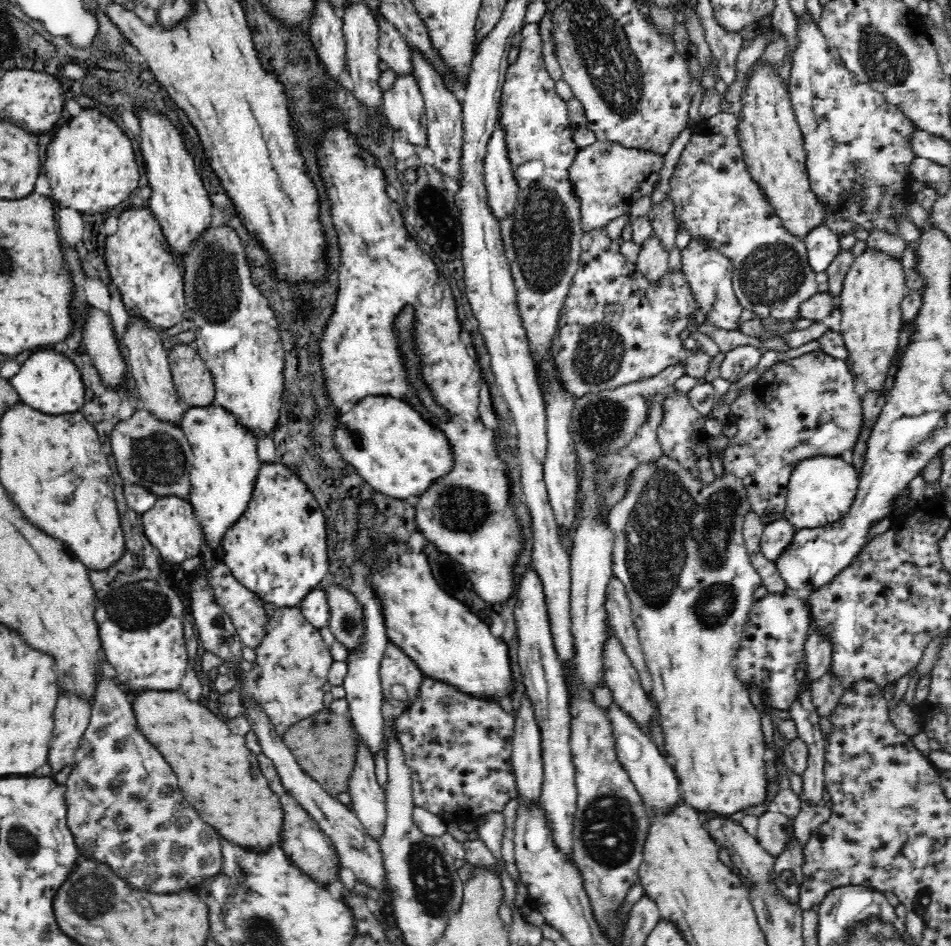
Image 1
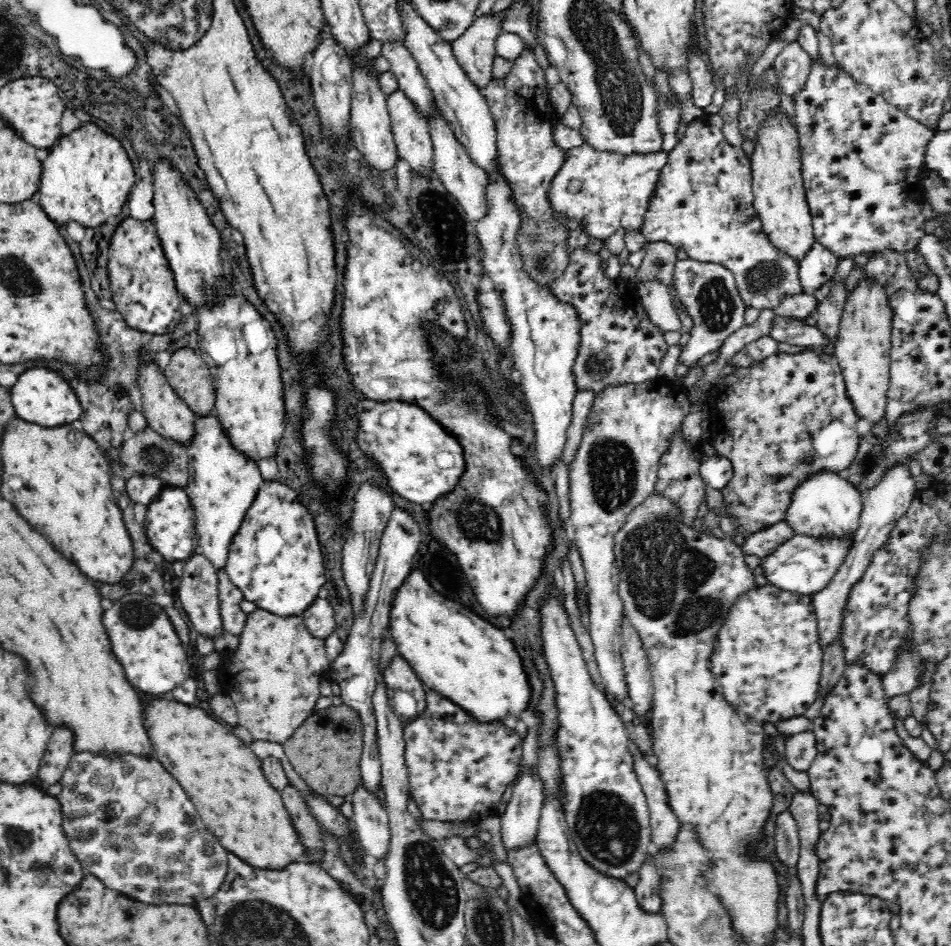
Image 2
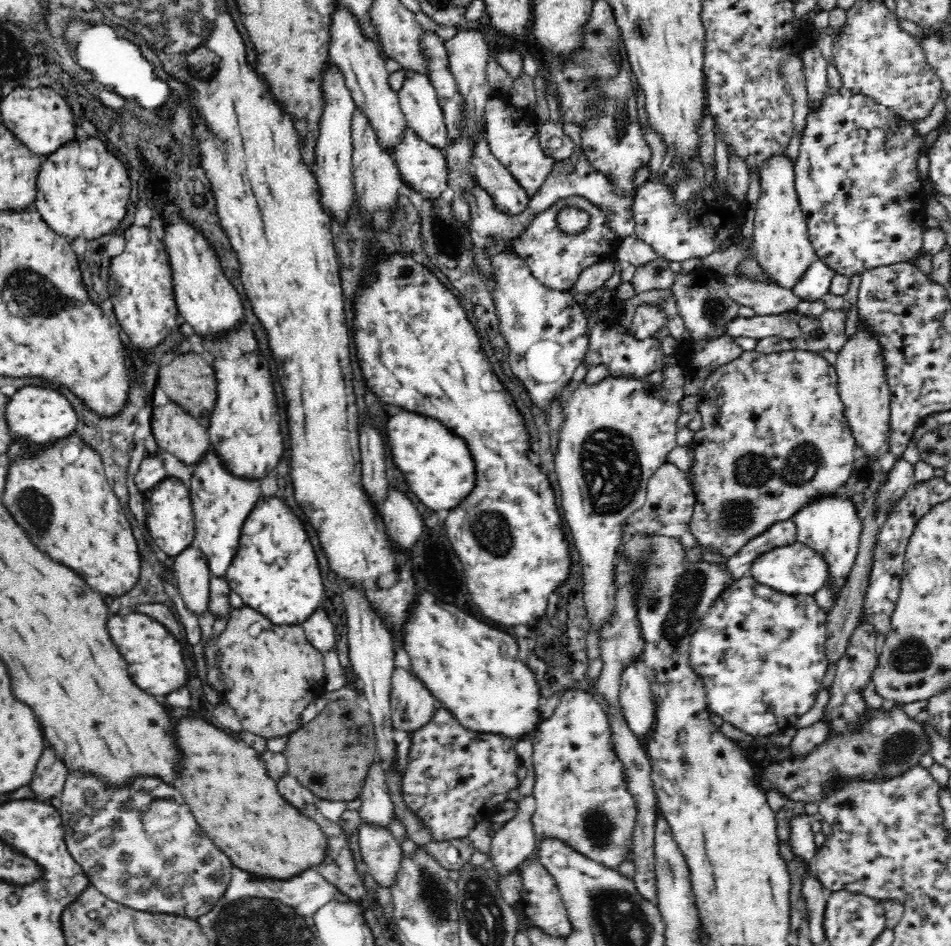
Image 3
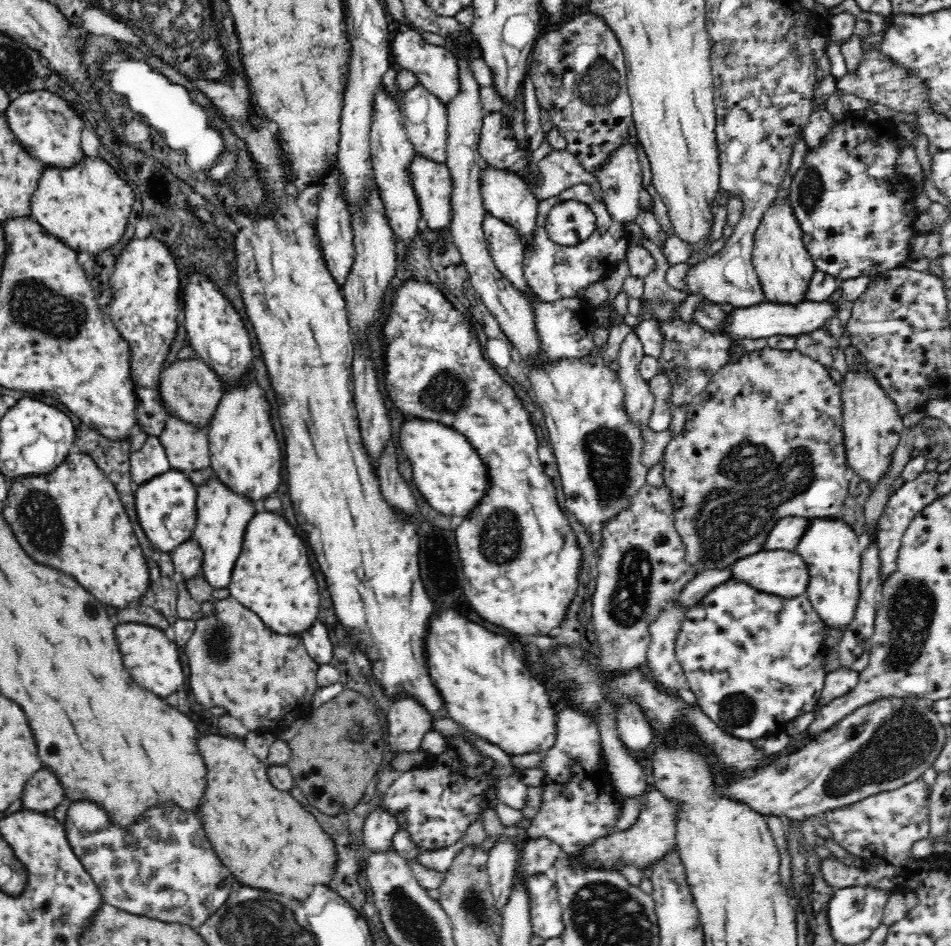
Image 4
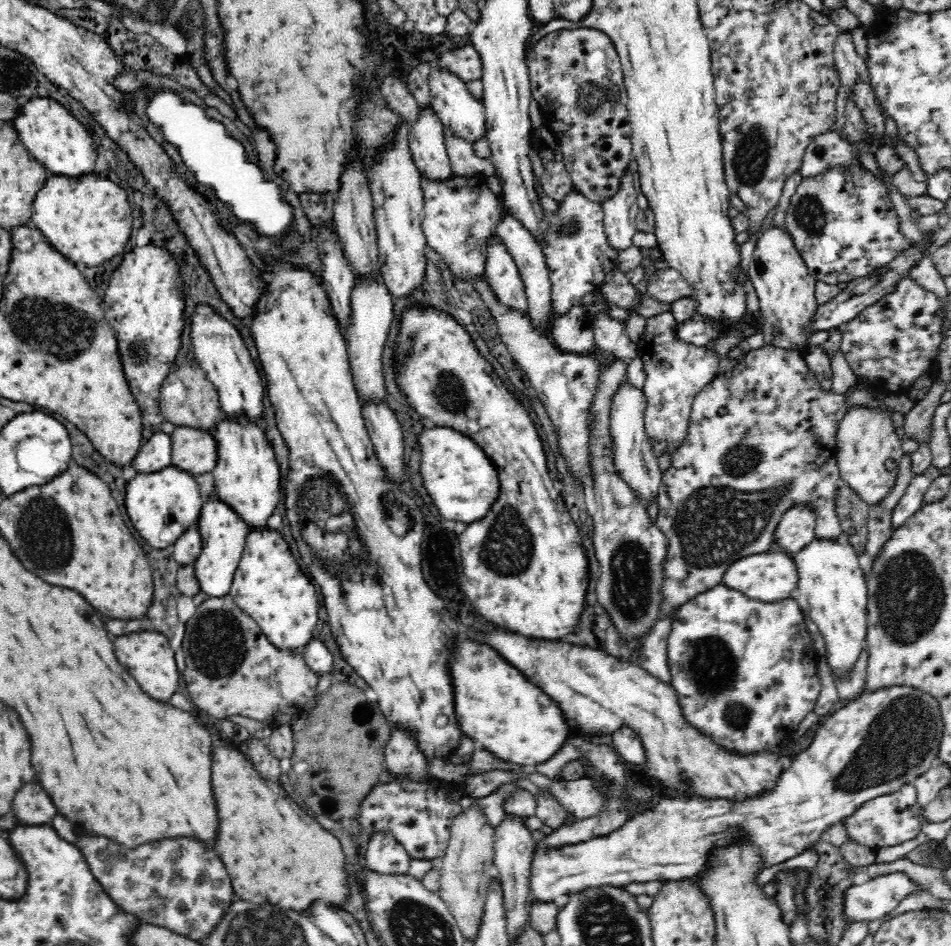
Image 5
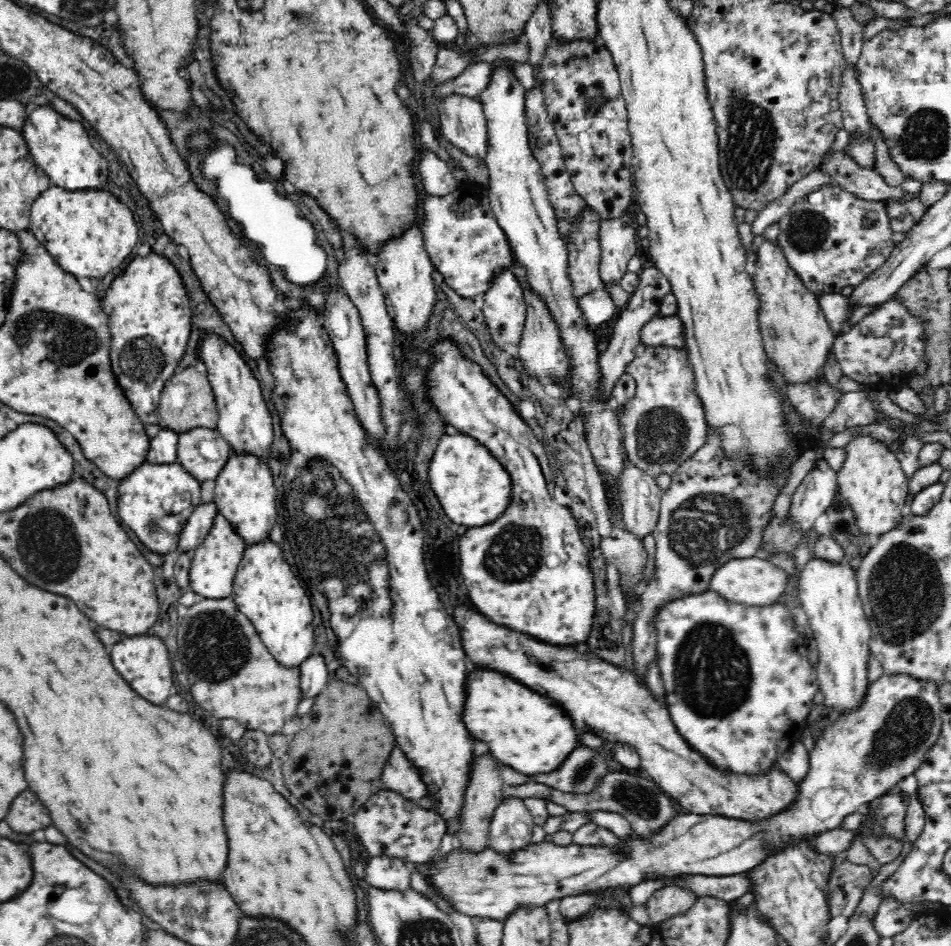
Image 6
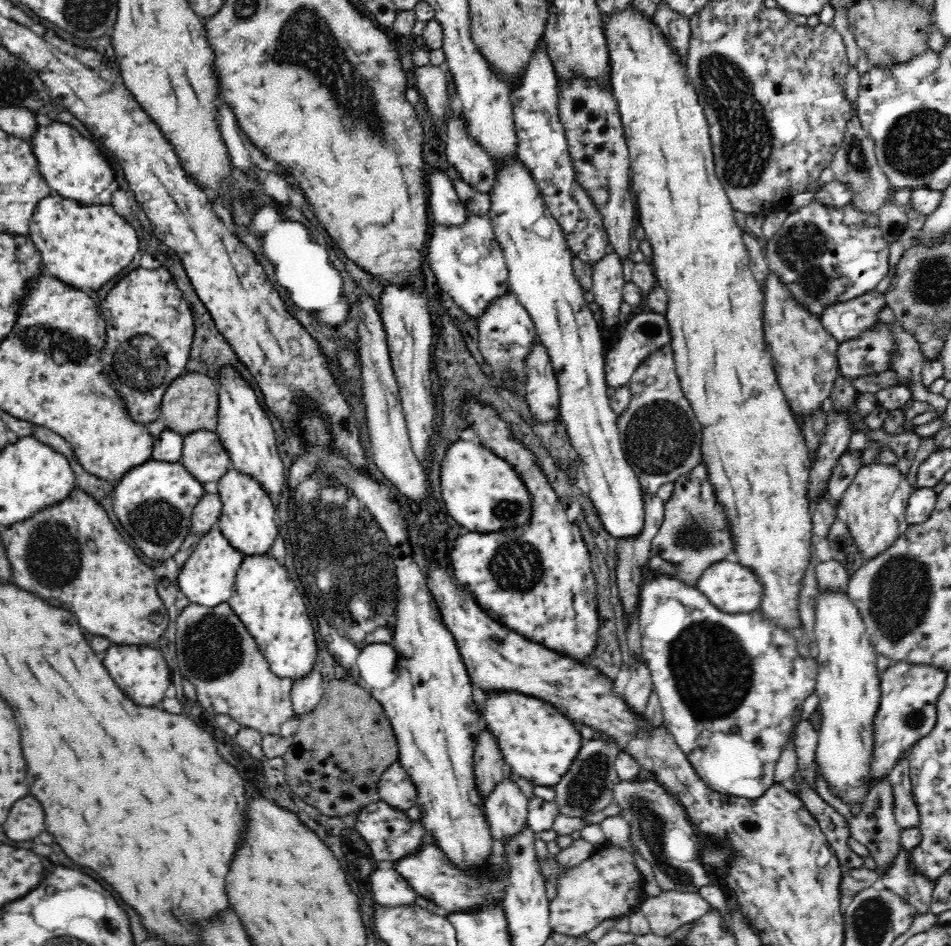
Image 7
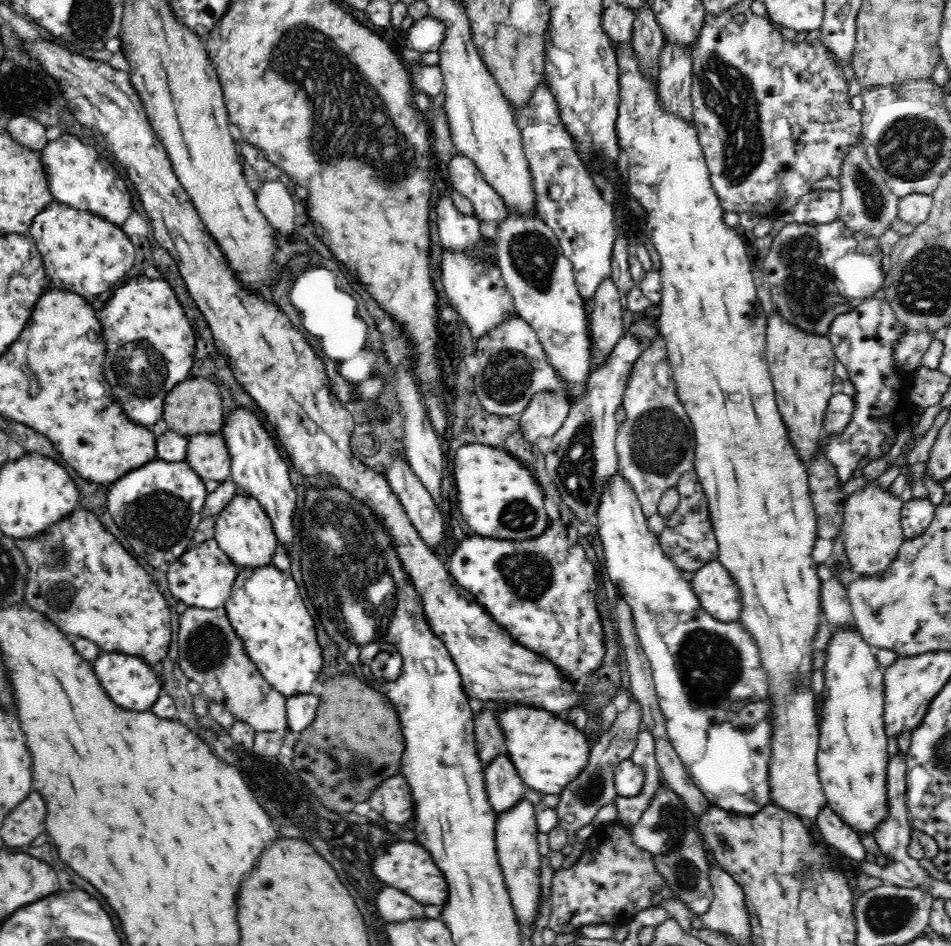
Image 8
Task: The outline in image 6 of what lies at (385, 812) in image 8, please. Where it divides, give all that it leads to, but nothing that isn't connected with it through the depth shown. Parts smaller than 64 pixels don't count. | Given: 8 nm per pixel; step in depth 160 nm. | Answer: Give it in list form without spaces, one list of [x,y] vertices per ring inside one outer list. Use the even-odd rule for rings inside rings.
[[[397,745],[384,765],[381,781],[386,789],[402,795],[408,801],[418,801],[426,796],[427,788],[420,771],[406,759],[404,751]]]

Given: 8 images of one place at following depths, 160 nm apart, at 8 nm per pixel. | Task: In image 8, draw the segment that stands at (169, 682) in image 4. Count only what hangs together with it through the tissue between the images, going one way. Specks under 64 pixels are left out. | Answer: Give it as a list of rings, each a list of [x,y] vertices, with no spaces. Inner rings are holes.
[[[102,654],[94,660],[94,670],[106,694],[124,710],[148,710],[160,696],[161,678],[142,658],[126,654]]]

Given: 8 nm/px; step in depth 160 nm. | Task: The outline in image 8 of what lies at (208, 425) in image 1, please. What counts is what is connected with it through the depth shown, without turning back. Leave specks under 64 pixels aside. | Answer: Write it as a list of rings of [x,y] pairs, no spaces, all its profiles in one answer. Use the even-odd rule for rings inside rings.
[[[214,538],[191,545],[167,568],[172,596],[176,596],[187,606],[206,610],[224,607],[225,602],[230,598],[230,592],[239,572],[238,566],[230,561],[230,557],[220,549]]]

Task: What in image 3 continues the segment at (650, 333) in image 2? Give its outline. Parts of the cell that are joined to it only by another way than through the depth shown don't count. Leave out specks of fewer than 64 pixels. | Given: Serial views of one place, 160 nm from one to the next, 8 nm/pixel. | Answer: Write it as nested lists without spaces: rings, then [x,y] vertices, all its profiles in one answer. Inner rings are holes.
[[[573,287],[568,291],[580,303],[584,316],[587,316],[588,351],[584,354],[584,360],[580,361],[580,366],[584,366],[584,370],[596,370],[596,366],[604,366],[604,370],[608,370],[608,376],[627,379],[648,378],[648,374],[661,370],[665,357],[661,342],[658,342],[653,336],[644,340],[633,338],[628,331],[632,322],[628,322],[628,318],[618,315],[619,311],[614,308],[606,307],[596,310],[596,302],[600,302],[600,290],[594,290],[588,294],[578,294]]]

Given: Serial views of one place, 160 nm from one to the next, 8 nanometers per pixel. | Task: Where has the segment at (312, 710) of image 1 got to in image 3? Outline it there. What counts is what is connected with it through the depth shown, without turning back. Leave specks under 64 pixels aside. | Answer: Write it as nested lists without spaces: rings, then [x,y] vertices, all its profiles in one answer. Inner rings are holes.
[[[252,607],[231,608],[225,629],[220,634],[212,634],[203,646],[206,667],[206,684],[210,684],[234,710],[244,731],[253,732],[264,738],[282,736],[300,728],[302,711],[323,693],[322,678],[326,676],[324,657],[308,641],[303,625],[278,626]],[[252,624],[262,628],[258,636],[250,634]]]

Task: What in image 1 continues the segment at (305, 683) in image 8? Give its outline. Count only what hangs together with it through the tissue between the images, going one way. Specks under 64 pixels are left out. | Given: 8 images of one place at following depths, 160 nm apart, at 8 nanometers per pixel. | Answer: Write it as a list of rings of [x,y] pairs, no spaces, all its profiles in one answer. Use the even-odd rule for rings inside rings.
[[[262,462],[248,508],[226,530],[222,538],[223,560],[234,573],[234,577],[254,591],[260,599],[277,607],[298,607],[308,592],[319,588],[320,582],[329,572],[327,540],[326,516],[307,484],[304,484],[300,477],[296,476],[296,472],[284,463]]]

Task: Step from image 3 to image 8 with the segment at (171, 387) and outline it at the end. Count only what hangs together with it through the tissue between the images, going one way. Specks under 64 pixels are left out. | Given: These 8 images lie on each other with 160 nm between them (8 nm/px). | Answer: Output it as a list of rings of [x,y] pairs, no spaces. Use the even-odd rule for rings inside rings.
[[[192,378],[184,380],[182,384],[174,386],[168,392],[166,404],[164,404],[164,420],[170,430],[182,434],[182,436],[194,436],[200,432],[218,432],[225,424],[225,414],[222,410],[223,402],[218,387],[205,378]]]

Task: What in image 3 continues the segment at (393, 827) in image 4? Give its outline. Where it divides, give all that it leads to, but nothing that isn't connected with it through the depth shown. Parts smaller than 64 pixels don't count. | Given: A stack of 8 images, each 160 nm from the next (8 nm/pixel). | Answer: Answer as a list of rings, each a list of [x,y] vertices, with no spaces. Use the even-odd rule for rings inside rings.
[[[374,759],[367,772],[367,779],[361,788],[362,804],[359,815],[363,823],[374,827],[388,829],[395,816],[395,808],[390,798],[390,793],[384,784],[384,770],[382,764]]]

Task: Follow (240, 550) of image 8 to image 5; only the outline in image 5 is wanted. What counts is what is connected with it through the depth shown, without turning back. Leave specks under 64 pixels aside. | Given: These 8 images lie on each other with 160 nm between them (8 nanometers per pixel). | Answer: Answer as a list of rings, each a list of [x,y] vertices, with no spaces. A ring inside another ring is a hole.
[[[240,417],[224,418],[211,432],[217,440],[217,463],[212,471],[216,496],[220,501],[228,503],[252,530],[266,526],[280,500],[282,476],[274,449],[268,443],[264,431],[256,423],[248,421],[248,417]]]

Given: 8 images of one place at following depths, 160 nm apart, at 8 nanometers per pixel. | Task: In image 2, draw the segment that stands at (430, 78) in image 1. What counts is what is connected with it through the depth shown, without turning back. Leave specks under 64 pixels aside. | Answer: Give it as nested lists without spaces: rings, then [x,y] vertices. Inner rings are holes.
[[[435,110],[435,117],[429,120],[430,134],[433,142],[433,167],[435,175],[443,182],[446,190],[456,197],[457,202],[462,207],[462,211],[469,220],[477,223],[488,214],[489,204],[485,200],[485,190],[488,186],[488,176],[484,170],[474,164],[468,157],[462,143],[454,137],[448,121],[438,115]]]

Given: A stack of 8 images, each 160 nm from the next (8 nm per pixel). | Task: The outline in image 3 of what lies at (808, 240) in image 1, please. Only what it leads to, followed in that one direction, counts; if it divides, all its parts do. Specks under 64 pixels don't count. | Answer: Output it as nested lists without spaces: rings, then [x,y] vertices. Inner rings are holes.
[[[817,258],[814,264],[806,270],[801,282],[798,282],[792,291],[802,301],[816,302],[816,300],[821,300],[825,294],[830,293],[834,276],[835,273]]]

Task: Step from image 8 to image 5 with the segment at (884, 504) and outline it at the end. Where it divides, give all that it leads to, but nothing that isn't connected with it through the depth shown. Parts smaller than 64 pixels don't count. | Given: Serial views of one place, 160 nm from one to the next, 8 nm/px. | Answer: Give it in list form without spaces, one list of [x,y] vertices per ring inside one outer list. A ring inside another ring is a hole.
[[[857,406],[852,407],[840,421],[836,434],[837,465],[841,485],[846,485],[856,492],[856,495],[873,509],[883,498],[889,497],[896,482],[898,482],[898,464],[905,454],[900,447],[902,441],[894,433],[894,425],[890,419],[890,413],[886,409],[872,410],[870,408]]]

